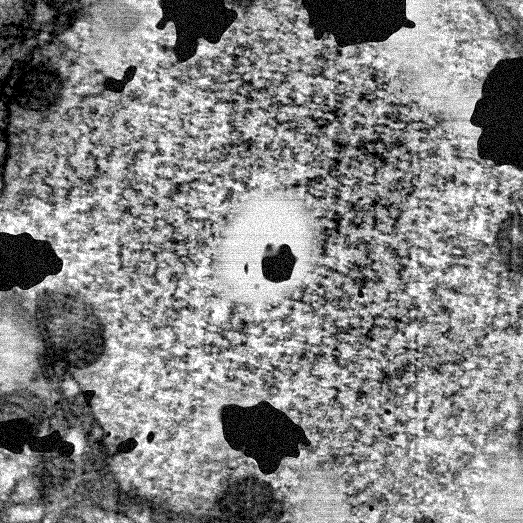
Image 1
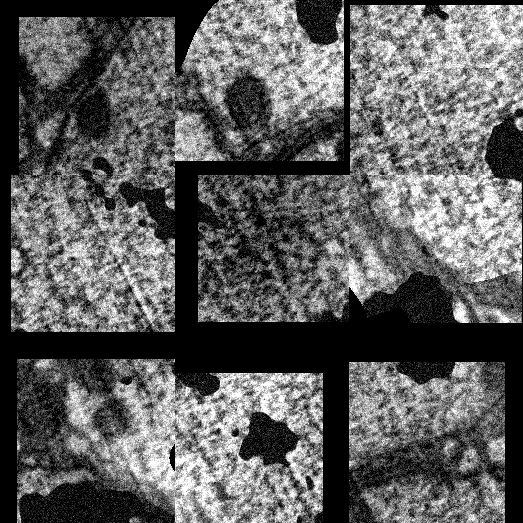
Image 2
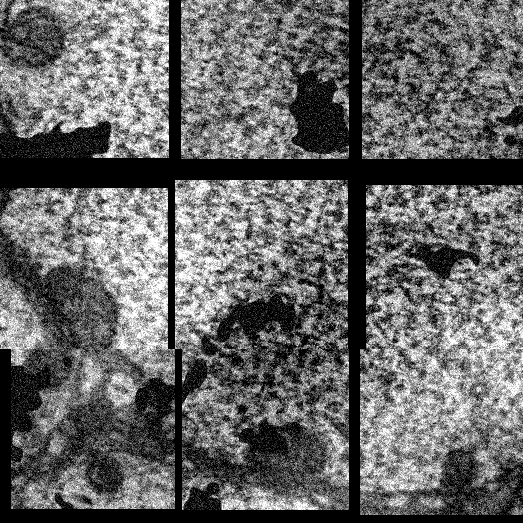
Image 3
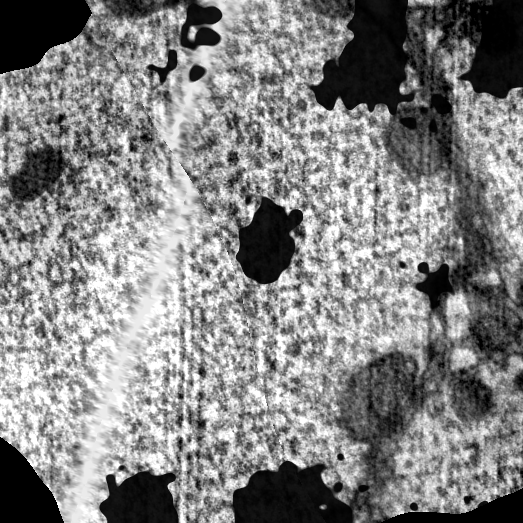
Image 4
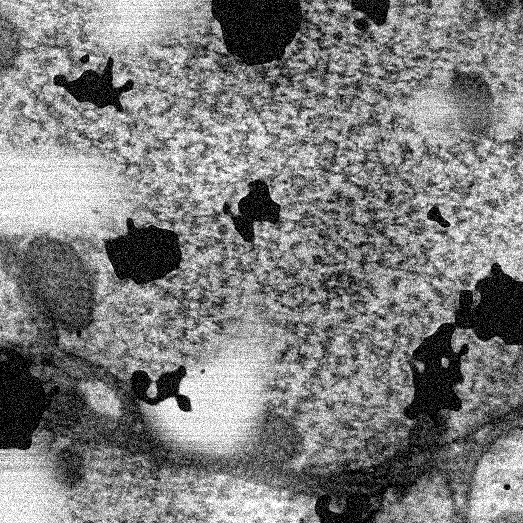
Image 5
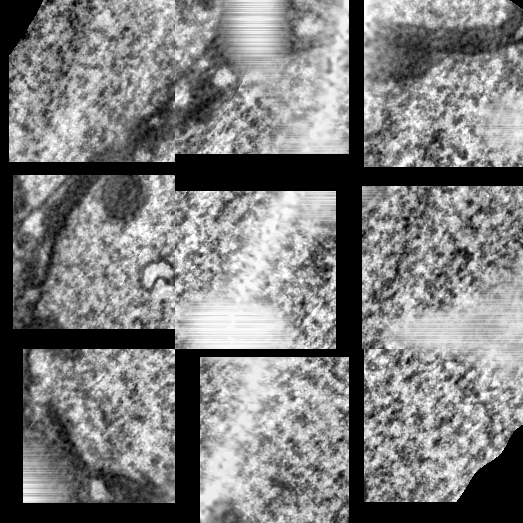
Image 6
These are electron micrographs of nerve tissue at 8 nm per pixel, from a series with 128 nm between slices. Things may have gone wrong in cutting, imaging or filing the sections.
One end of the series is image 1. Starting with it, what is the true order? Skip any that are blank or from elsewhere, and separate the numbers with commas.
1, 3, 4, 5, 2, 6

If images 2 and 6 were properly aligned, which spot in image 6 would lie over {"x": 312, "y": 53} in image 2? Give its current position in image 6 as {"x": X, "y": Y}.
{"x": 37, "y": 120}

